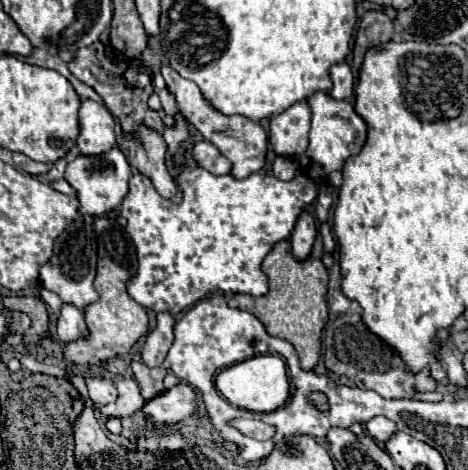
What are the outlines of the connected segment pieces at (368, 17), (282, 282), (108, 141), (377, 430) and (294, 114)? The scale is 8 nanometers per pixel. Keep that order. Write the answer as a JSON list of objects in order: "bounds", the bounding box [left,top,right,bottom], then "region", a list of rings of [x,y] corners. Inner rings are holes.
[{"bounds":[354,11,394,69],"region":[[[366,11],[366,15],[362,15],[362,21],[360,21],[360,27],[356,33],[354,67],[360,69],[368,47],[386,43],[388,39],[392,39],[392,33],[394,33],[392,19],[384,11]]]},{"bounds":[230,241,328,371],"region":[[[288,241],[276,243],[276,247],[262,261],[262,269],[268,277],[268,287],[270,287],[268,293],[256,299],[250,299],[250,295],[234,295],[230,299],[230,305],[246,309],[256,319],[260,319],[268,335],[292,343],[300,357],[300,367],[304,371],[310,371],[320,359],[322,329],[328,321],[328,305],[326,305],[328,271],[320,259],[308,257],[304,263],[292,259]]]},{"bounds":[76,101,114,155],"region":[[[82,101],[80,127],[76,143],[82,155],[102,155],[114,147],[114,119],[104,105],[96,101]]]},{"bounds":[366,417,398,443],"region":[[[374,417],[366,423],[366,431],[368,435],[372,435],[376,441],[380,443],[386,443],[398,429],[396,429],[396,423],[392,423],[390,419],[386,417]]]},{"bounds":[270,101,308,157],"region":[[[300,101],[270,119],[270,145],[276,155],[298,157],[308,147],[308,103]]]}]

